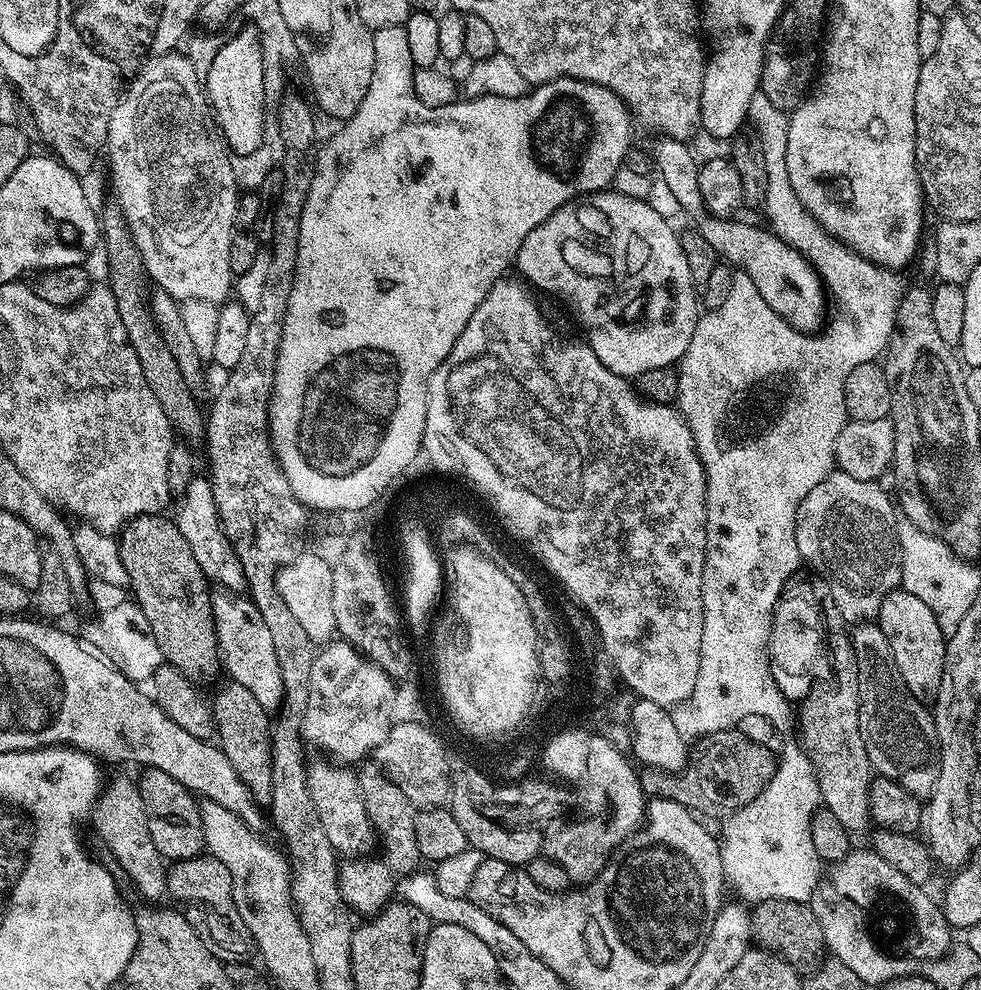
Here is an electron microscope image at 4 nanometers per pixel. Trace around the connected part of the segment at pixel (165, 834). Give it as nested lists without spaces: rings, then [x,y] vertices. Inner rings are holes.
[[[145,767],[138,776],[142,802],[146,802],[146,814],[150,822],[150,834],[154,837],[154,846],[163,854],[165,861],[189,860],[205,851],[204,826],[200,816],[200,804],[197,797],[188,791],[182,782],[170,778],[157,768]]]

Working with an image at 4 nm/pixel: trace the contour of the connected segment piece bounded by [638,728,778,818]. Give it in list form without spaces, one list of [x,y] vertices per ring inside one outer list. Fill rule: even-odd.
[[[727,728],[701,735],[700,740],[688,753],[688,762],[675,774],[659,770],[644,770],[638,779],[644,786],[645,793],[656,798],[676,800],[684,808],[691,808],[697,813],[708,816],[727,818],[739,808],[745,808],[770,782],[776,773],[777,753],[767,744],[750,742],[746,734]]]

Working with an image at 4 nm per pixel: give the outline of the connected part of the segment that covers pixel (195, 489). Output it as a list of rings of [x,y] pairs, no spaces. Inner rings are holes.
[[[197,474],[193,476],[183,492],[179,493],[180,505],[174,511],[174,519],[178,530],[182,530],[182,538],[186,538],[186,543],[190,545],[190,550],[194,554],[194,562],[202,566],[205,576],[209,581],[216,580],[221,589],[240,590],[245,587],[246,581],[242,562],[238,554],[232,548],[232,544],[226,538],[224,527],[220,525],[218,516],[218,506],[214,506],[214,494],[212,493],[212,482],[207,475]]]

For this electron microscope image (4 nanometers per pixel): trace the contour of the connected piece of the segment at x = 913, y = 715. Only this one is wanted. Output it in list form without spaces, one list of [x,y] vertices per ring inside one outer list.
[[[857,623],[850,635],[858,666],[858,718],[873,773],[898,782],[910,794],[927,798],[940,773],[940,745],[929,705],[914,698],[906,682],[902,682],[902,674],[894,662],[894,650],[890,650],[890,642],[882,634],[879,623]]]

